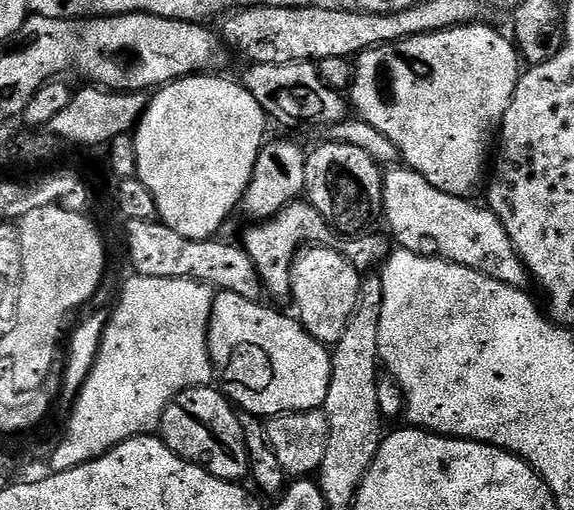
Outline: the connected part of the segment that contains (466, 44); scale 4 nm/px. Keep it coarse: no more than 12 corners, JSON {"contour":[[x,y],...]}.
{"contour":[[484,24],[367,49],[355,116],[430,187],[485,180],[522,72]]}

